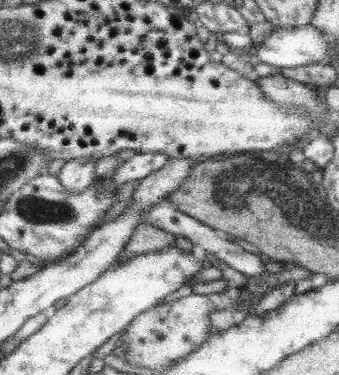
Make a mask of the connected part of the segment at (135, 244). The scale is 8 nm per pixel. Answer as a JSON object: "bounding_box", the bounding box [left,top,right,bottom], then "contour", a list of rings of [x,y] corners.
{"bounding_box":[117,223,176,263],"contour":[[[140,223],[128,240],[117,263],[125,262],[127,259],[135,258],[143,253],[172,247],[175,245],[175,238],[176,234],[171,234],[157,226],[151,226],[151,224]]]}

